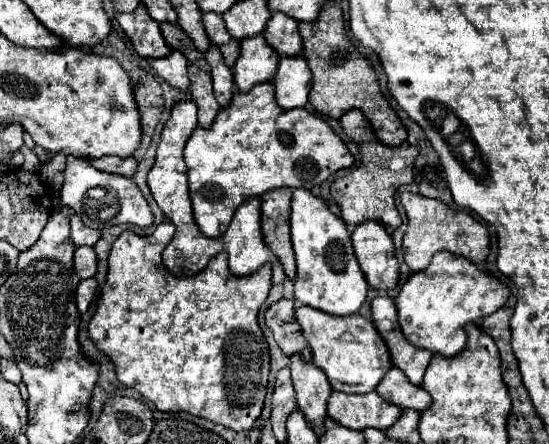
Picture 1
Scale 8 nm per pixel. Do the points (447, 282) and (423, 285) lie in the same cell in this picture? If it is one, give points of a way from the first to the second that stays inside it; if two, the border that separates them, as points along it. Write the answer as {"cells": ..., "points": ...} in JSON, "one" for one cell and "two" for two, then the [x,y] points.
{"cells":"one","points":[[435,282]]}

